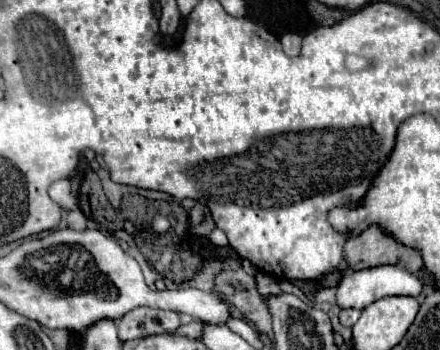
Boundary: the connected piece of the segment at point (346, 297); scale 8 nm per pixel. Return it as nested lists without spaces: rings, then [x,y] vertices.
[[[379,265],[361,271],[347,271],[337,287],[337,305],[365,309],[387,295],[417,297],[423,285],[415,273],[399,265]]]

